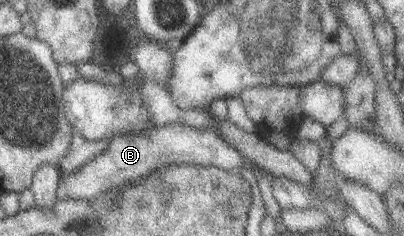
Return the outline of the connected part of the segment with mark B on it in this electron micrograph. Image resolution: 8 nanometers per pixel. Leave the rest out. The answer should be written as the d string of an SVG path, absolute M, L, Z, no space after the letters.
M180 123L153 127L134 135L120 134L108 140L107 147L98 155L85 162L75 172L59 178L55 197L59 200L73 199L77 201L92 201L110 190L123 187L124 184L144 178L153 169L170 163L190 163L198 167L216 167L226 172L237 172L246 168L254 174L259 166L238 152L224 137L212 129L198 129L184 126Z

